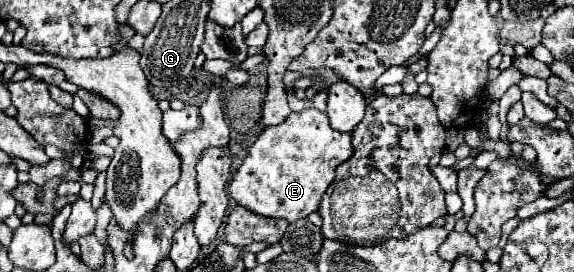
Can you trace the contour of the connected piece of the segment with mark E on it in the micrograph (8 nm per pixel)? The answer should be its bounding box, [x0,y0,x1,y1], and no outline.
[228,108,352,222]

